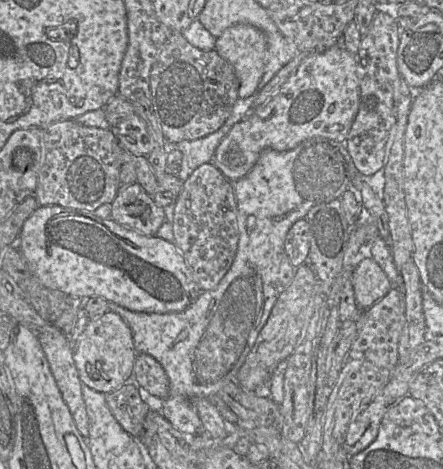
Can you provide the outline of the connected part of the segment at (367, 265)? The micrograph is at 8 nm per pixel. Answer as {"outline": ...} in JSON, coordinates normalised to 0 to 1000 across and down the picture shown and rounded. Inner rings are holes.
{"outline":[[[824,548],[806,563],[792,580],[792,599],[813,659],[837,655],[887,612],[887,603],[840,548]]]}

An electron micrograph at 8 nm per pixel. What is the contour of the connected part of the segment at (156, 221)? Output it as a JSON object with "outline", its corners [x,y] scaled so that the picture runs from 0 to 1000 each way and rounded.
{"outline":[[[309,388],[269,401],[251,433],[251,463],[271,480],[334,503],[352,501],[375,471],[370,443],[354,439]]]}

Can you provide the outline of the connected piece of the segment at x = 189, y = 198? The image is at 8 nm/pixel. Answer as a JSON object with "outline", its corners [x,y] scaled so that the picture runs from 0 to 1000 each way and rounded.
{"outline":[[[476,345],[445,356],[415,386],[395,431],[393,520],[438,588],[454,620],[490,610],[528,554],[537,520],[535,433],[526,392]]]}

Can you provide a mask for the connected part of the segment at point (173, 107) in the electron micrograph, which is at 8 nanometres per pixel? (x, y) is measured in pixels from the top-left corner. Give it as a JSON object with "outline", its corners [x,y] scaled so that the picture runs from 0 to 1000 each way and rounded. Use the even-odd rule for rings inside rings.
{"outline":[[[386,64],[386,70],[375,83],[375,87],[370,90],[352,130],[345,134],[341,156],[339,156],[343,237],[359,260],[363,279],[370,292],[375,294],[375,299],[386,305],[402,305],[418,299],[438,299],[438,296],[456,294],[490,279],[515,254],[515,249],[524,239],[530,217],[540,209],[537,186],[540,186],[540,175],[524,139],[515,130],[510,130],[503,122],[499,122],[485,104],[474,109],[451,107],[438,100],[436,96],[431,96],[415,81],[415,75],[411,68]]]}

